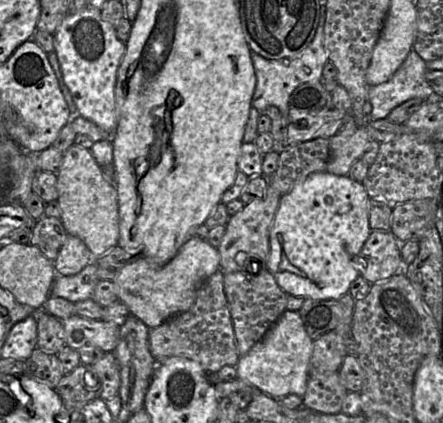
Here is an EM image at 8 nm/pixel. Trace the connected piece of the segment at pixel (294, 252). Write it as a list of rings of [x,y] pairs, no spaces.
[[[323,171],[298,181],[288,193],[281,196],[269,232],[267,268],[278,286],[287,295],[313,300],[334,300],[348,294],[350,285],[360,276],[353,266],[353,258],[359,255],[372,232],[369,211],[370,197],[363,183],[348,175],[339,176]]]

